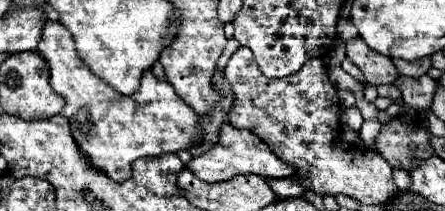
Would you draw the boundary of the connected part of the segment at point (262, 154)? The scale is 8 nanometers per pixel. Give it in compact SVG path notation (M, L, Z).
M231 125L221 127L219 143L209 153L205 153L203 157L193 159L189 163L189 169L201 181L207 181L207 183L229 181L237 175L261 175L267 179L283 179L283 177L295 175L295 165L289 165L289 163L283 163L281 159L277 159L273 155L273 151L259 137L255 137L251 131L241 131L241 129L235 129Z

